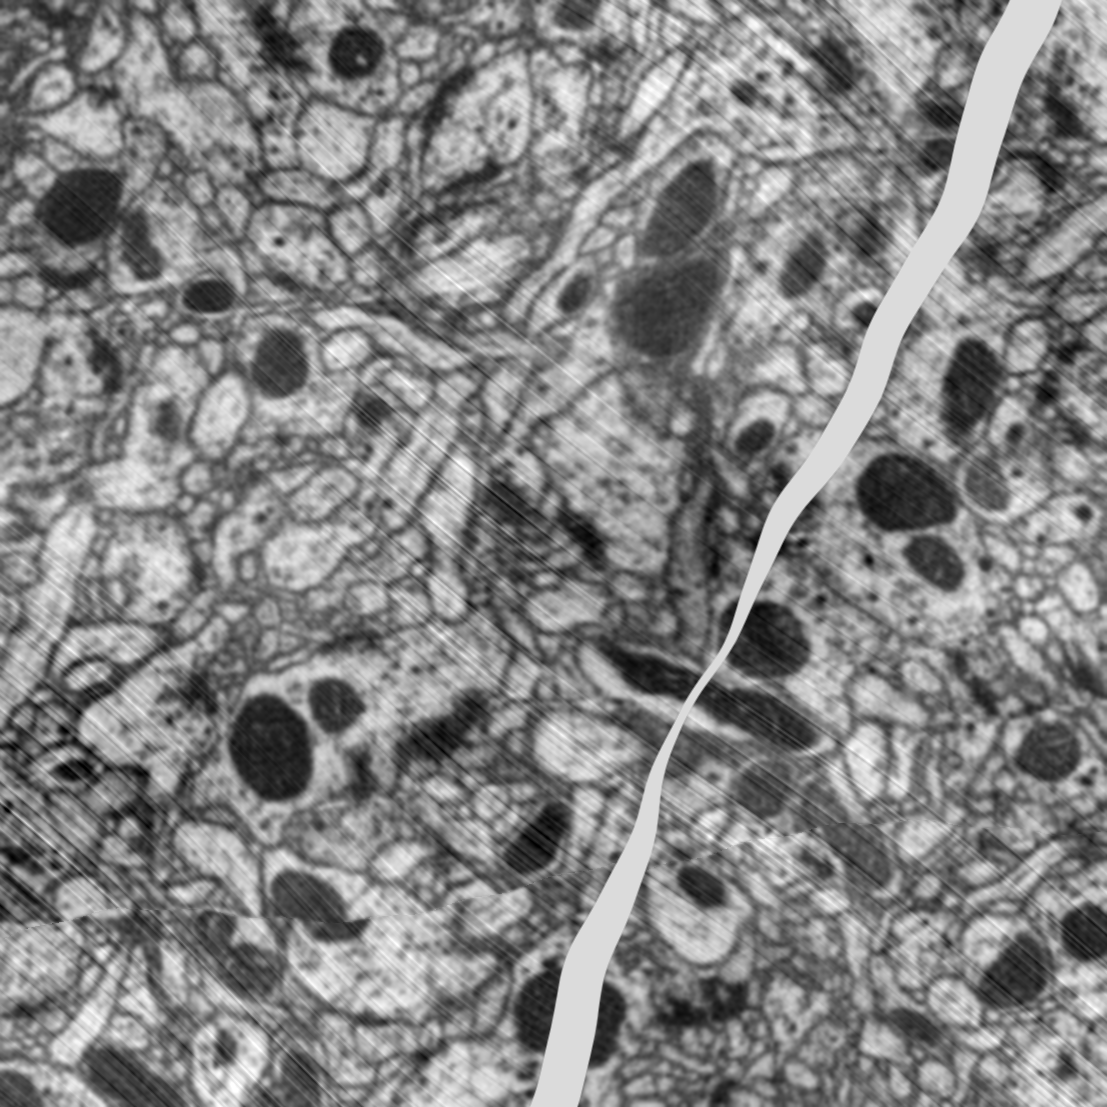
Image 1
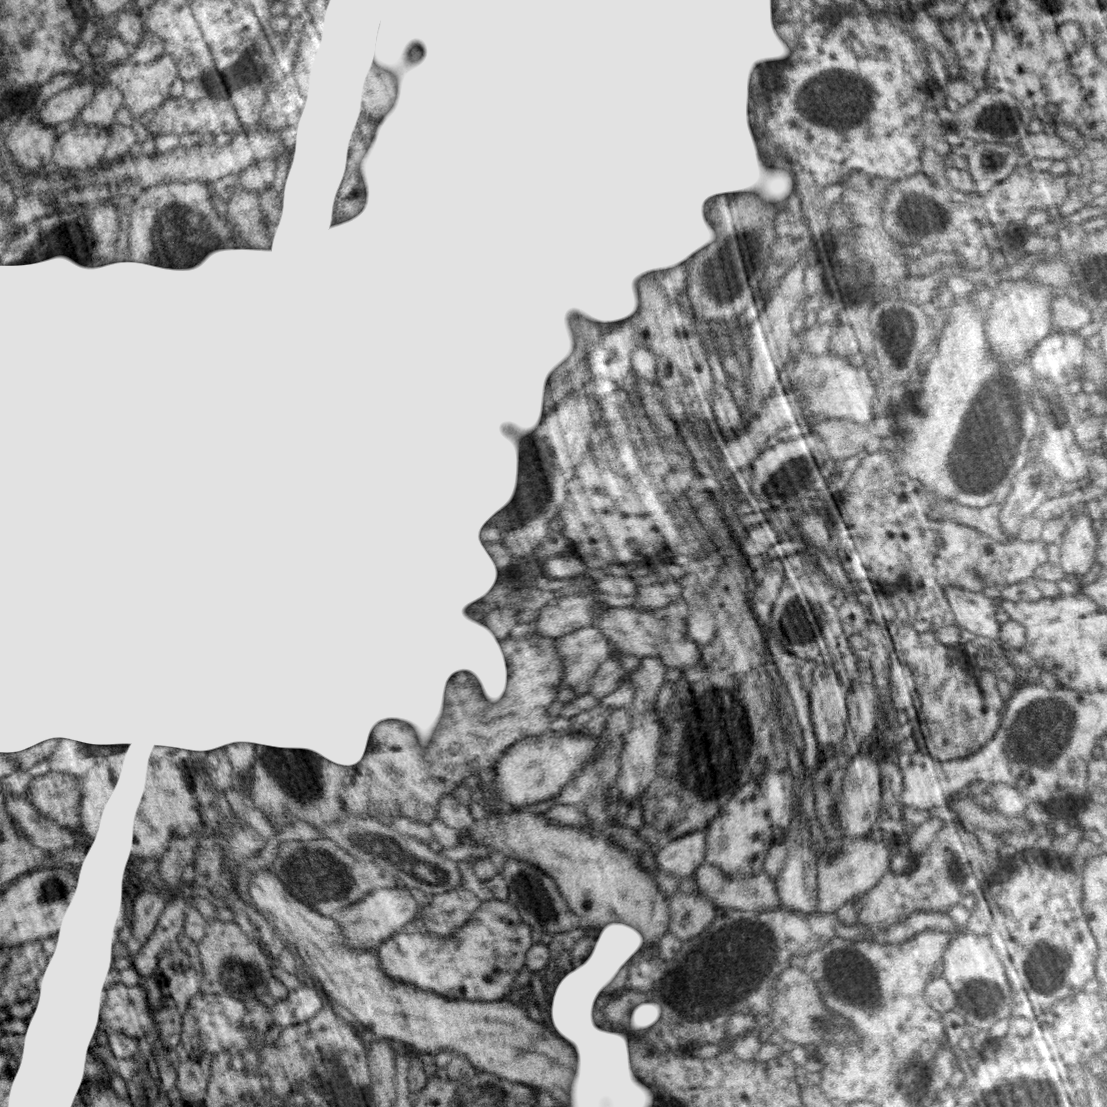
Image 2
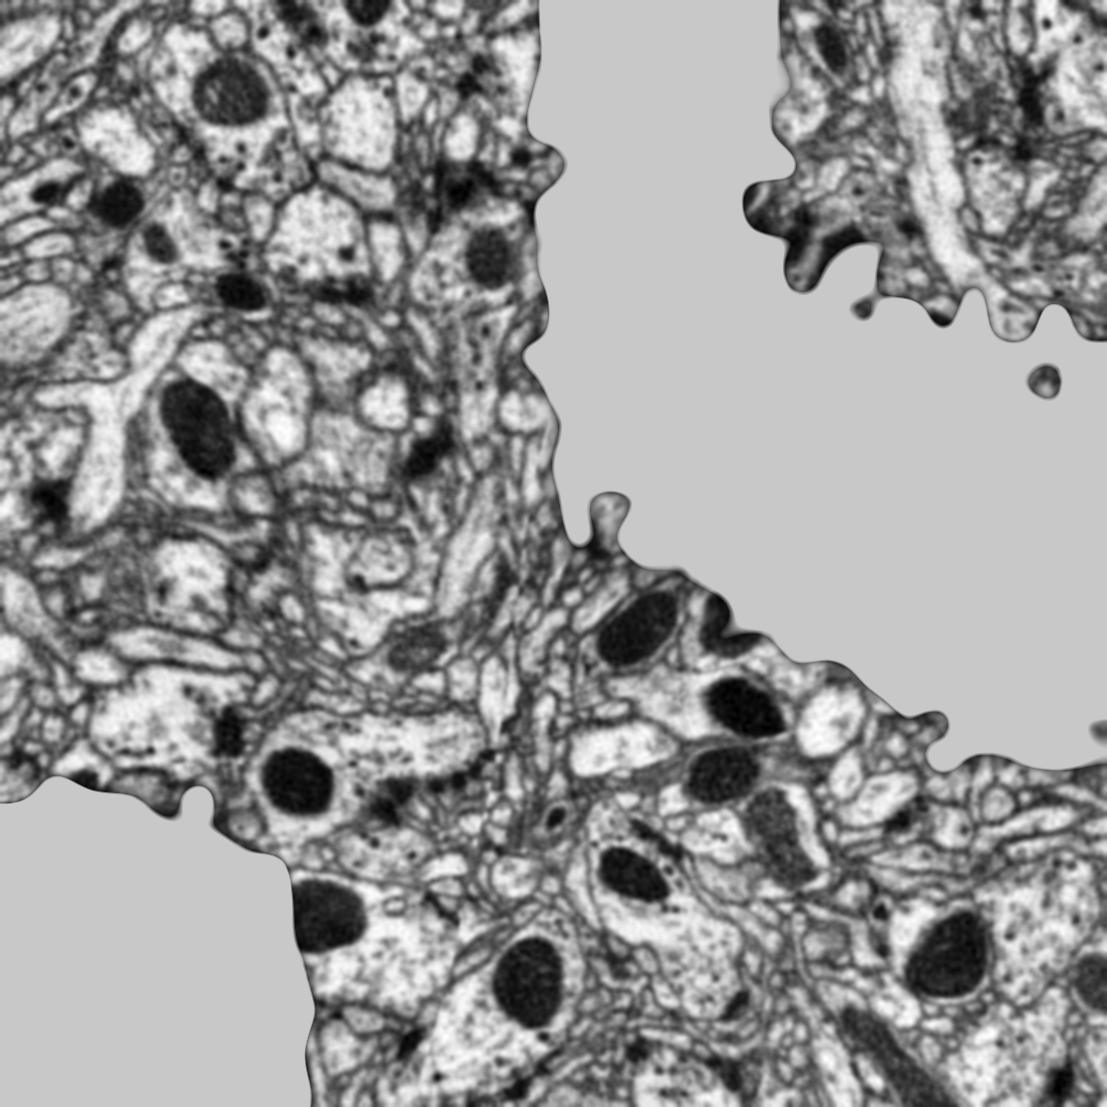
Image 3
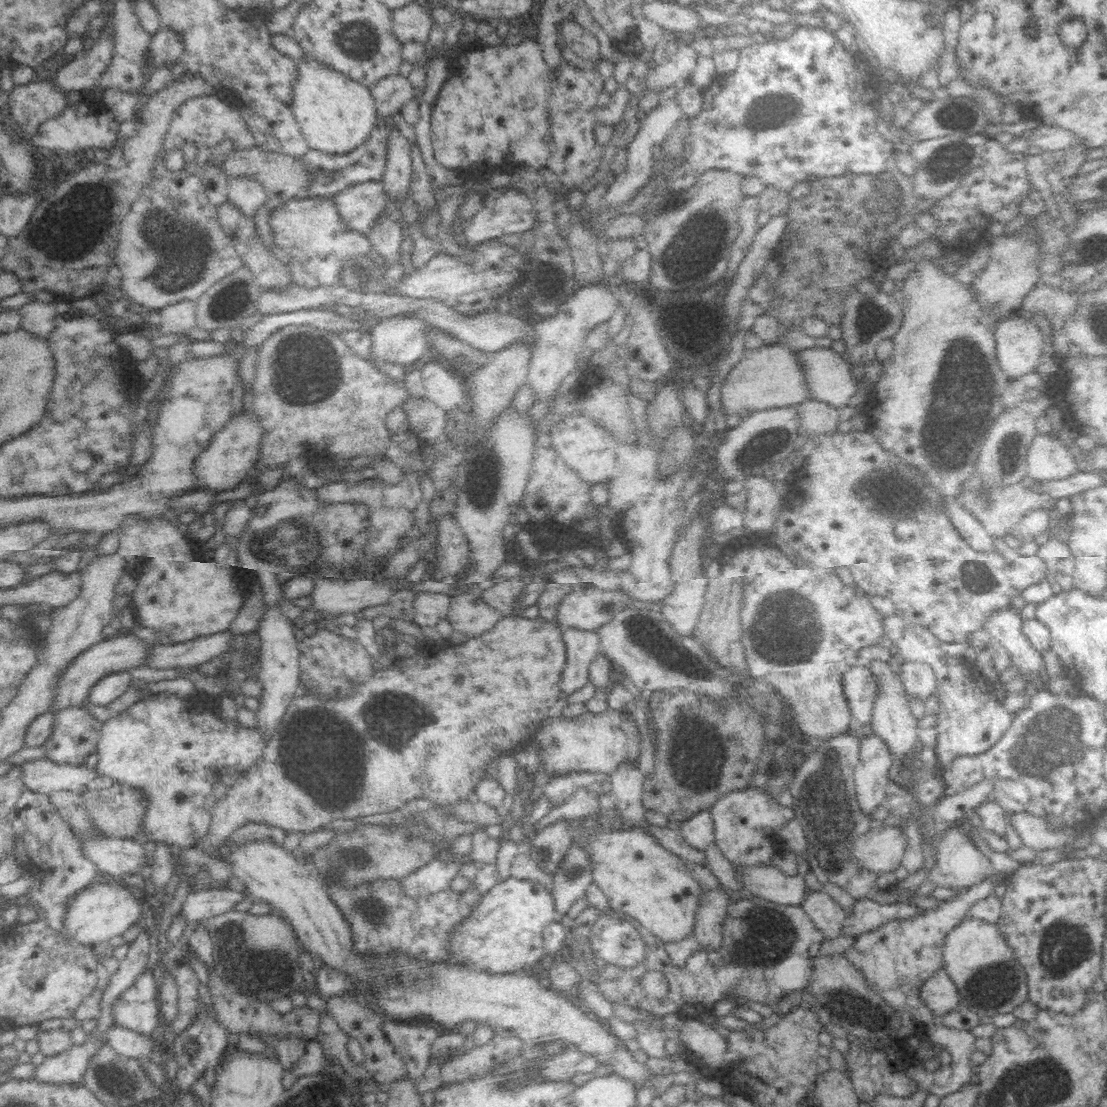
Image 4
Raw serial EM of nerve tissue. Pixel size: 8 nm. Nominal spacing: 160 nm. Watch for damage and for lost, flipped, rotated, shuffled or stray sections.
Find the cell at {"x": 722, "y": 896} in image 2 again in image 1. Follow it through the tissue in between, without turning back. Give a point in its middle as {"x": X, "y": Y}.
{"x": 830, "y": 902}

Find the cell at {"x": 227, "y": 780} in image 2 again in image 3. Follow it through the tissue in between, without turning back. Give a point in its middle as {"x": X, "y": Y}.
{"x": 178, "y": 722}

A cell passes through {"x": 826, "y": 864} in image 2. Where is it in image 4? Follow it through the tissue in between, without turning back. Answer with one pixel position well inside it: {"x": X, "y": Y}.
{"x": 883, "y": 849}

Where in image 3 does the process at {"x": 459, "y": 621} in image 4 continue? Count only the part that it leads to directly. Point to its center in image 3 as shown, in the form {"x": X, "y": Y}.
{"x": 463, "y": 685}

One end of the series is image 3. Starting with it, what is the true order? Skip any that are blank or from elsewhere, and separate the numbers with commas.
3, 1, 4, 2

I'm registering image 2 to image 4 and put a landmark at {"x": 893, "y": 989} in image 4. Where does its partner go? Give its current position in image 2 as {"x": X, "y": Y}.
{"x": 884, "y": 1002}

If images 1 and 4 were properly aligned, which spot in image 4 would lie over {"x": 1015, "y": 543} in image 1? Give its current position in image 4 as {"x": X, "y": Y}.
{"x": 1000, "y": 543}

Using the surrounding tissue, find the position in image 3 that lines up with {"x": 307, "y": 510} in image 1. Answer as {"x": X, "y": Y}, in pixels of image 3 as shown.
{"x": 366, "y": 584}

